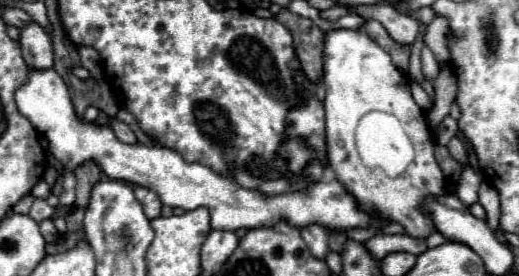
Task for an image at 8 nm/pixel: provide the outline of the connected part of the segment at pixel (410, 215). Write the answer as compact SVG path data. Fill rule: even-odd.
M361 25L357 29L333 29L325 33L323 81L327 91L323 99L327 149L337 181L343 181L343 185L347 185L347 189L363 201L363 205L371 205L371 209L379 209L383 217L391 217L391 221L401 223L407 235L425 239L435 231L435 227L427 221L427 217L423 217L423 213L419 213L419 197L423 197L423 193L445 193L445 175L433 157L435 139L425 121L423 109L411 97L409 79L393 65L391 55L377 41L373 41ZM371 111L395 115L413 143L415 157L407 165L405 173L397 177L389 177L381 167L367 167L357 153L355 127L359 119Z

